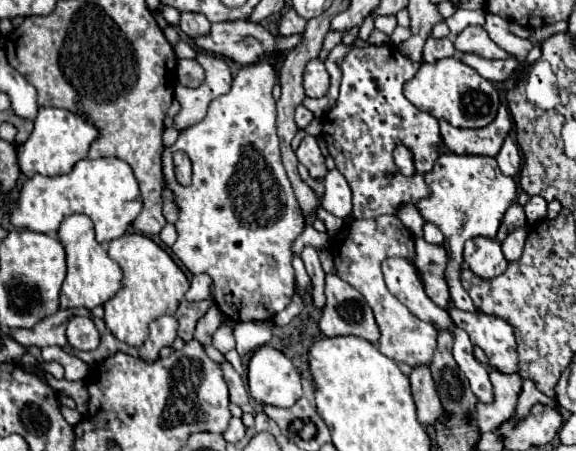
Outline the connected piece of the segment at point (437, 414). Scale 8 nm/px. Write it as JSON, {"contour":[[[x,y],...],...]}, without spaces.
{"contour":[[[425,365],[413,367],[411,373],[411,393],[417,407],[417,421],[423,427],[435,427],[435,423],[443,421],[443,405],[437,395],[435,383],[431,379],[431,371]]]}

